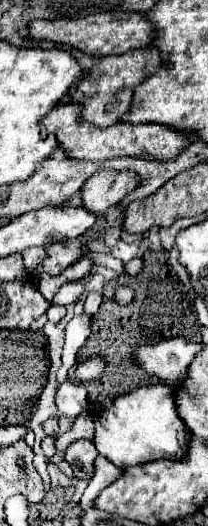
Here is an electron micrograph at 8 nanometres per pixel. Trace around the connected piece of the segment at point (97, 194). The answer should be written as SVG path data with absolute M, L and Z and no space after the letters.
M100 169L86 181L86 185L82 185L82 189L80 189L82 205L88 211L100 215L110 205L120 203L124 199L124 195L130 193L138 185L138 181L140 179L134 173Z

